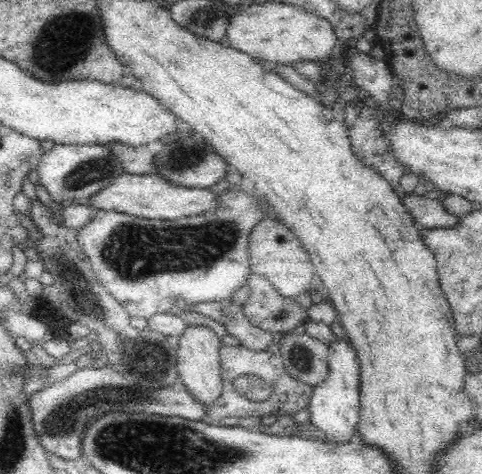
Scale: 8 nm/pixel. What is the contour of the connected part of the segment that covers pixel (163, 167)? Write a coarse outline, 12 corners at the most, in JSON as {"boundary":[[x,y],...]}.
{"boundary":[[191,135],[164,140],[156,174],[186,188],[224,180],[228,162]]}

